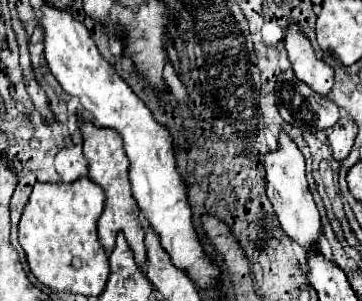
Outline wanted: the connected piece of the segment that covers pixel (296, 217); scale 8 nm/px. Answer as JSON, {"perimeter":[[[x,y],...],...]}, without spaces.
{"perimeter":[[[282,130],[278,136],[278,148],[270,150],[264,158],[264,168],[266,168],[266,192],[268,198],[274,206],[274,212],[280,220],[282,230],[294,238],[300,246],[306,250],[314,248],[318,244],[318,230],[320,230],[320,214],[314,204],[314,198],[308,190],[306,174],[304,174],[304,154],[300,148],[294,144],[294,140]]]}

